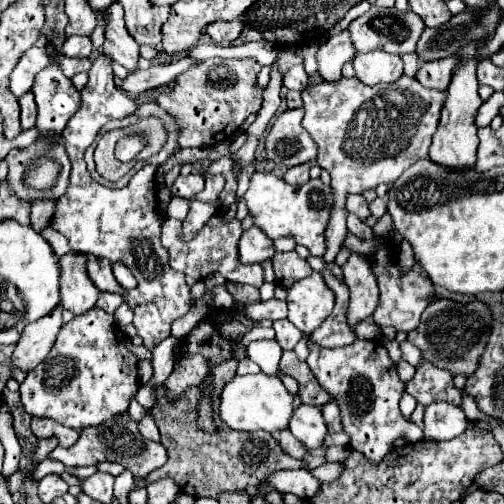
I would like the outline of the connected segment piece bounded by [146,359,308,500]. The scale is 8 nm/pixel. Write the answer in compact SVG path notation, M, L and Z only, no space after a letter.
M234 359L226 360L220 363L212 371L212 403L213 410L215 412L214 419L218 424L218 432L216 434L206 434L202 432L198 426L196 426L196 404L198 404L198 398L200 398L200 388L194 386L190 388L176 404L170 404L164 396L164 388L158 388L158 404L152 408L152 418L156 420L156 426L160 430L160 442L166 446L168 454L170 454L170 460L162 466L162 468L156 468L154 472L150 472L146 476L146 484L148 482L156 482L156 480L162 480L162 478L170 478L178 484L178 488L182 492L188 492L190 496L194 498L220 498L222 492L238 492L238 490L246 490L248 486L260 486L266 482L266 476L278 472L278 470L296 470L296 468L308 468L308 464L304 460L296 460L292 456L288 456L278 440L272 436L272 434L266 434L266 432L240 432L240 430L232 430L230 426L226 426L224 422L218 416L218 409L220 405L220 394L229 380L236 375L238 361Z

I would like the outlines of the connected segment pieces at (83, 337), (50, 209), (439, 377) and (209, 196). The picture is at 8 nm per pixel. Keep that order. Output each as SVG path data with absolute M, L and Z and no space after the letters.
M92 308L90 312L82 316L74 316L72 322L60 328L48 358L40 362L20 384L20 402L24 406L24 412L28 412L30 416L46 416L74 430L102 424L114 416L126 414L130 406L130 398L136 396L140 386L136 364L138 364L138 358L126 350L124 334L116 326L112 314L106 314L100 308Z
M38 200L32 204L32 228L36 232L40 232L44 226L50 224L50 220L54 218L54 202L52 200Z
M422 360L420 368L416 368L414 378L406 384L406 392L422 406L432 402L452 402L460 406L460 392L452 384L452 374L448 370L438 370L428 360Z
M214 175L207 177L205 179L205 187L202 192L198 193L192 200L189 200L192 203L194 200L200 200L204 202L212 202L218 199L220 193L224 189L225 179L221 175Z

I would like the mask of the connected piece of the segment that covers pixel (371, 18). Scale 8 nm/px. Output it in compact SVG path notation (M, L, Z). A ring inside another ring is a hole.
M372 6L364 16L356 18L350 24L350 36L352 36L352 44L356 46L358 52L370 52L370 50L384 50L390 54L410 54L416 48L416 42L422 34L422 30L426 28L426 24L422 24L422 18L418 14L414 14L412 10L398 10L398 8L380 8L380 6Z

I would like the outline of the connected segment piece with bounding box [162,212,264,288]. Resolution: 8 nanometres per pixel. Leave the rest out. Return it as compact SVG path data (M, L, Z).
M216 212L208 224L192 238L182 240L182 222L174 218L166 218L162 224L162 246L170 254L170 266L186 276L192 276L196 280L204 280L210 274L220 272L226 280L238 282L238 284L252 284L260 288L264 284L264 270L260 264L242 264L238 260L238 240L242 234L240 220L224 220L220 212Z

